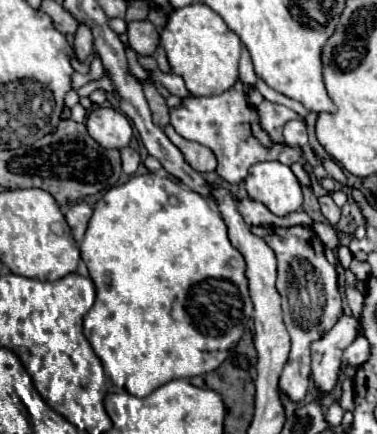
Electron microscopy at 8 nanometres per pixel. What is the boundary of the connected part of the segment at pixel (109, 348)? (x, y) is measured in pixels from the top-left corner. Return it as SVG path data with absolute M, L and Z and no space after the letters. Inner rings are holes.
M150 172L150 174L144 174L144 176L134 176L126 184L108 189L108 192L102 196L102 200L96 202L88 230L84 234L84 240L80 242L80 254L82 254L84 264L90 270L92 282L96 286L96 302L84 318L84 334L86 334L88 342L92 344L94 352L98 354L106 376L118 388L125 389L136 397L144 398L144 396L148 396L148 392L156 390L158 386L162 386L162 384L166 384L174 378L192 378L192 376L208 374L208 372L216 370L226 360L228 352L238 344L238 340L244 332L242 324L244 324L246 316L252 316L254 304L252 304L252 298L248 294L244 256L240 252L236 252L236 248L228 240L226 224L224 224L218 208L208 198L202 198L198 192L192 192L188 188L180 188L176 182L162 178L158 174ZM170 196L178 198L176 206L172 206L168 202Z

